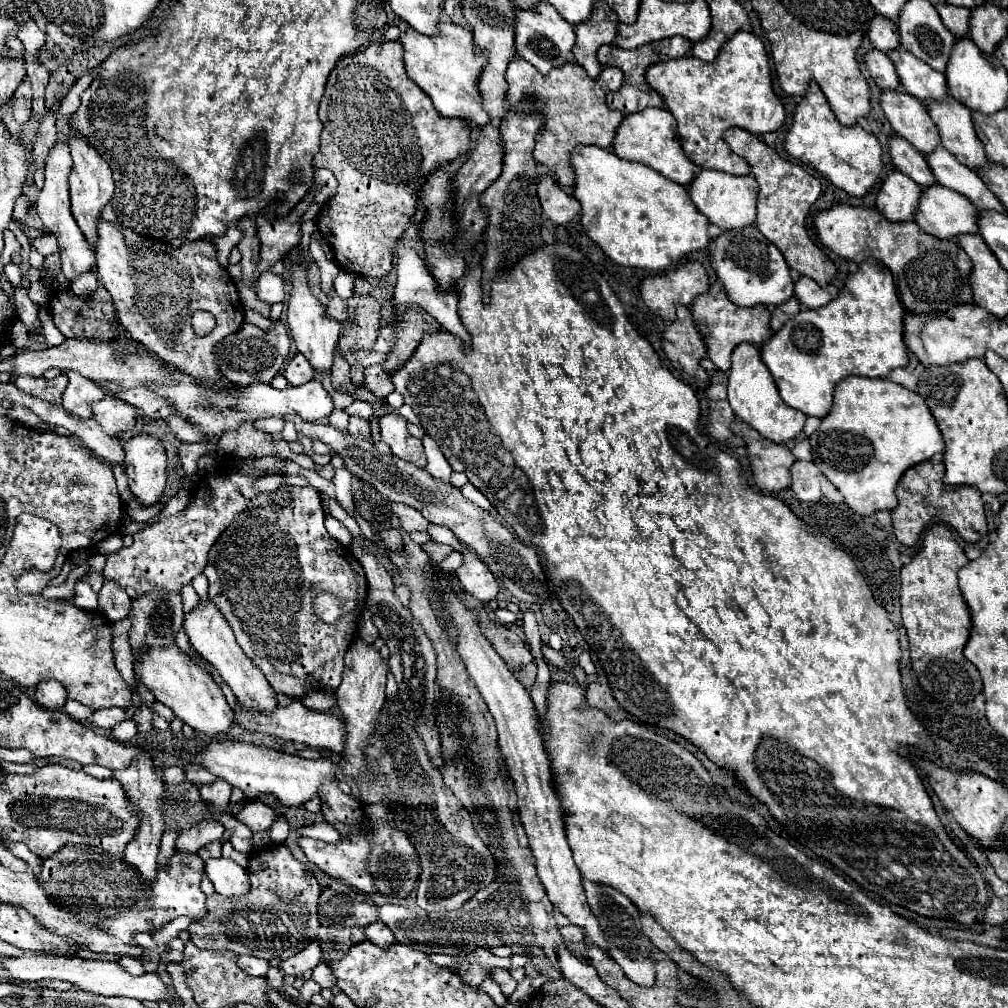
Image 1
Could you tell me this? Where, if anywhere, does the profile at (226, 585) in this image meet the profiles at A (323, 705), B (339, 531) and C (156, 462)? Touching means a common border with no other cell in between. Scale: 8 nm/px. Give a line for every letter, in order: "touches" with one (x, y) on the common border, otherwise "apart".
A: touches (320, 692)
B: touches (331, 535)
C: apart

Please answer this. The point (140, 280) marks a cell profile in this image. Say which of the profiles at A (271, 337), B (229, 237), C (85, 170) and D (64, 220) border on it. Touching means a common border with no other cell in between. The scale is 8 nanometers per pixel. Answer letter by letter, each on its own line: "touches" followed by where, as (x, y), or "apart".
A: touches (214, 352)
B: touches (216, 254)
C: touches (97, 233)
D: touches (95, 259)

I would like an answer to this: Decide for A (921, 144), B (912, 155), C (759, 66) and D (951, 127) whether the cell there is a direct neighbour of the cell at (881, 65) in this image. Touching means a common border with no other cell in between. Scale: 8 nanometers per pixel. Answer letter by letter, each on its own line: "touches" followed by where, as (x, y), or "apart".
A: touches (891, 89)
B: apart
C: apart
D: apart

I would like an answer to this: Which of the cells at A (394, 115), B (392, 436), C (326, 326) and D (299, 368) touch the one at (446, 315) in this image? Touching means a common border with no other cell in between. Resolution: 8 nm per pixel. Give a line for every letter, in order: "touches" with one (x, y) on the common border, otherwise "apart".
A: touches (393, 253)
B: apart
C: apart
D: apart

